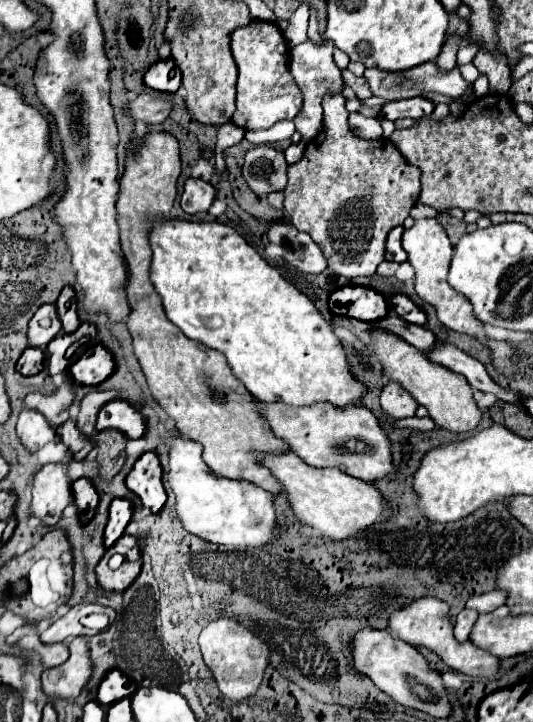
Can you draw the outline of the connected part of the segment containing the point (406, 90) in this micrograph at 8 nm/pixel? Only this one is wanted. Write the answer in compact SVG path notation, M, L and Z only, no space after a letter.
M424 62L424 64L414 66L412 70L404 70L404 72L386 72L386 70L378 70L378 68L368 68L364 72L364 78L368 80L372 94L380 96L384 102L406 100L406 98L428 94L428 92L436 92L436 94L442 94L448 98L460 98L466 92L466 88L470 86L466 80L462 84L462 74L458 72L458 68L442 72L436 62Z

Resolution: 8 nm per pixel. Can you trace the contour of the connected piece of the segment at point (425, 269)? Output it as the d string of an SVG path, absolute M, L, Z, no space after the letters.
M422 218L422 220L416 220L414 226L410 230L404 232L402 236L402 246L404 250L408 252L408 262L414 266L416 270L416 292L420 298L424 298L426 302L430 302L432 306L436 306L436 312L438 312L438 320L450 328L450 330L456 330L456 332L464 332L464 334L470 334L470 336L476 336L480 342L484 342L490 350L492 350L492 358L494 358L494 364L498 370L502 370L504 374L512 374L514 372L514 362L512 362L512 352L514 348L506 342L496 342L496 340L490 340L484 330L482 330L482 324L474 318L472 314L472 308L470 308L470 300L466 300L466 296L458 296L454 292L454 288L450 288L446 276L448 276L448 270L450 270L450 260L454 256L454 248L450 244L450 238L446 234L446 228L438 222L438 218Z

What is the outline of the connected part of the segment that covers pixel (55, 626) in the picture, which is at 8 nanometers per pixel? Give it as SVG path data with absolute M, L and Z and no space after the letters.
M76 604L68 610L68 614L52 622L52 626L40 634L42 644L56 644L56 642L66 642L76 636L90 636L90 630L80 624L80 618L88 614L106 614L110 620L114 620L116 616L112 608L104 608L98 604Z

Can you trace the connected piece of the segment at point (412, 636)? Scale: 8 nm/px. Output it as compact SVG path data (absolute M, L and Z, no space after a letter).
M432 596L418 598L412 604L408 604L406 608L394 612L394 616L390 616L390 620L388 620L388 628L396 636L400 636L400 640L404 640L412 646L426 646L426 648L434 650L448 668L464 672L466 676L472 676L478 680L490 680L500 666L500 660L496 656L492 656L480 648L474 648L472 642L456 642L454 640L452 624L448 618L448 604L444 600L436 600Z

